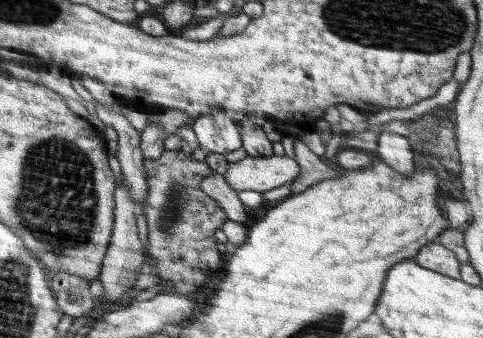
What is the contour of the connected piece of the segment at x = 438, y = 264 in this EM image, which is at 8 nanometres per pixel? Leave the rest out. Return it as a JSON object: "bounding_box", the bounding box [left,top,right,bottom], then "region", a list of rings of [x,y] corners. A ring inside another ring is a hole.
{"bounding_box":[414,241,461,279],"region":[[[436,241],[424,246],[415,255],[414,260],[422,267],[431,268],[432,271],[458,279],[461,277],[461,269],[456,256],[450,248],[444,247],[443,244]]]}

